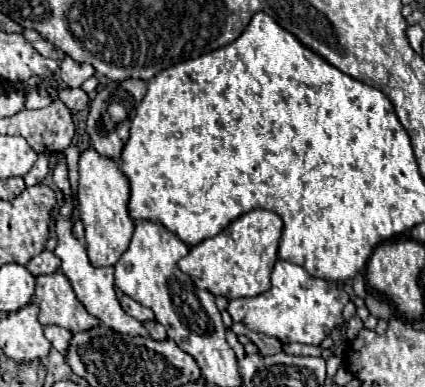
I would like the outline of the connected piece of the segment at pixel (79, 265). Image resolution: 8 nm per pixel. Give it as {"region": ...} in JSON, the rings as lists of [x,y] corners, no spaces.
{"region":[[[63,158],[57,160],[57,166],[55,166],[55,170],[53,170],[53,180],[55,180],[57,188],[59,188],[59,190],[63,192],[63,196],[65,196],[65,204],[63,204],[63,208],[61,208],[61,212],[59,212],[59,218],[57,218],[57,248],[55,248],[55,256],[61,260],[61,272],[69,278],[69,282],[71,282],[71,286],[73,286],[73,290],[75,290],[79,302],[85,306],[85,310],[87,310],[91,316],[99,318],[107,328],[111,328],[111,330],[115,330],[115,332],[119,332],[119,334],[145,336],[145,338],[147,338],[149,332],[143,328],[143,324],[141,324],[139,320],[131,318],[131,316],[121,308],[121,304],[119,304],[119,300],[117,300],[117,296],[115,296],[113,266],[109,266],[109,268],[95,268],[95,266],[91,266],[91,264],[89,264],[87,250],[85,250],[85,244],[81,244],[81,242],[73,236],[73,232],[71,232],[71,228],[73,228],[73,224],[71,224],[71,220],[69,220],[69,214],[71,214],[69,196],[71,196],[71,192],[69,192],[69,182],[67,182],[67,164],[65,164]]]}

